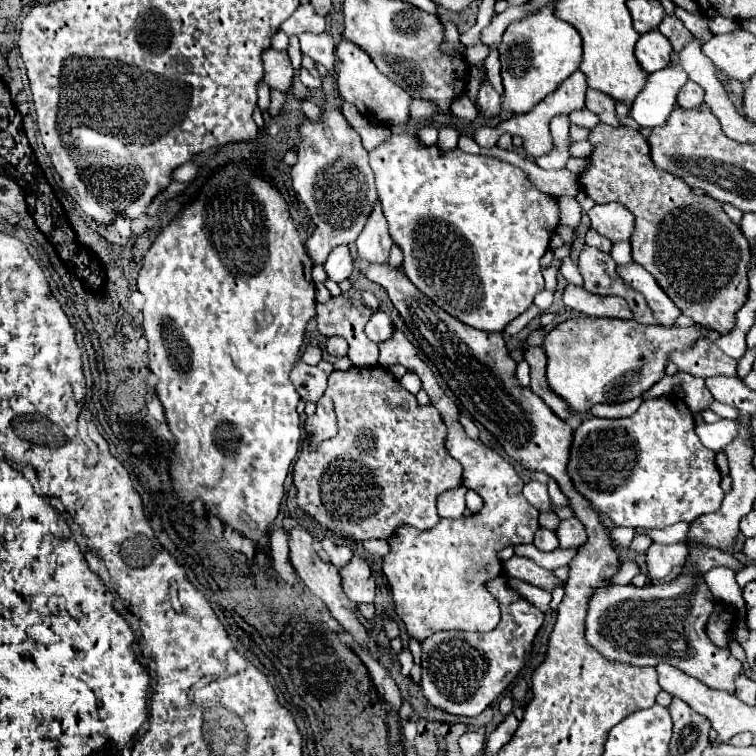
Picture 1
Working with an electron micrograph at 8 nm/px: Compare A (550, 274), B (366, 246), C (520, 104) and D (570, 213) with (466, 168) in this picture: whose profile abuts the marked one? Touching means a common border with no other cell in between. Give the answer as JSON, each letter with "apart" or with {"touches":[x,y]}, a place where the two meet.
{"A":{"touches":[543,279]},"B":{"touches":[386,222]},"C":"apart","D":{"touches":[559,211]}}

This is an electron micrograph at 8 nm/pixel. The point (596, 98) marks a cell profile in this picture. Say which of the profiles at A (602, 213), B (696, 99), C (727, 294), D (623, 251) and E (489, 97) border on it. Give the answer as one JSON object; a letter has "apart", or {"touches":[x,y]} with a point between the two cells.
{"A":"apart","B":"apart","C":{"touches":[610,125]},"D":"apart","E":"apart"}

